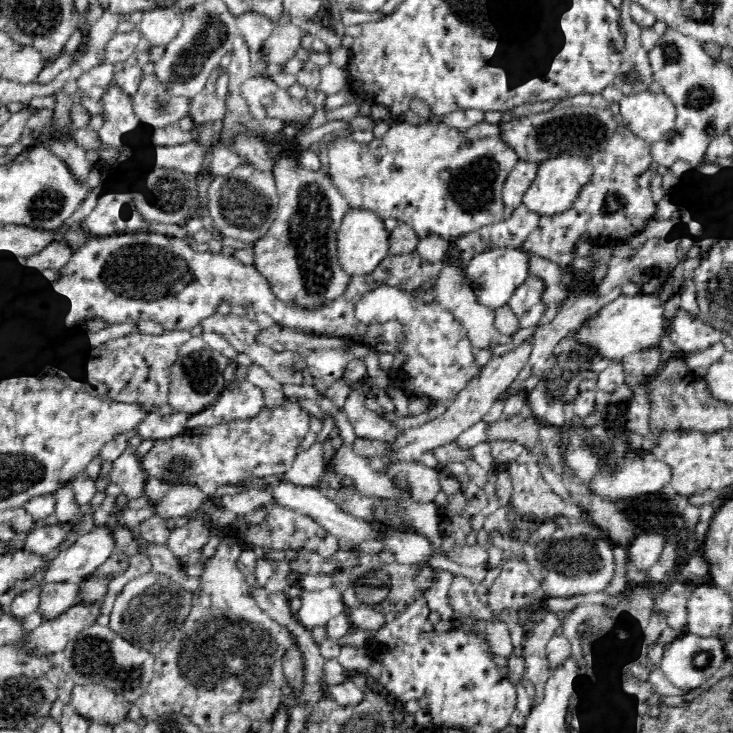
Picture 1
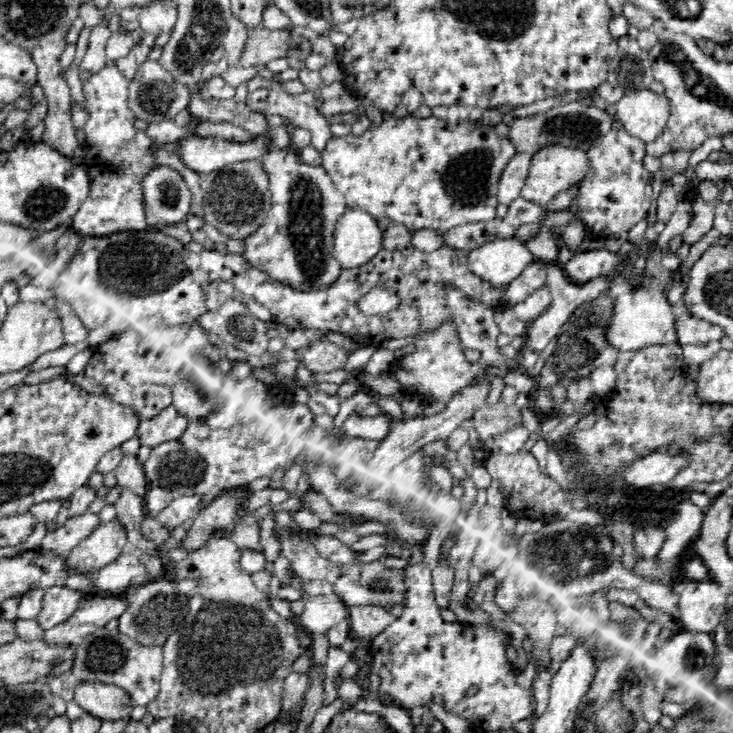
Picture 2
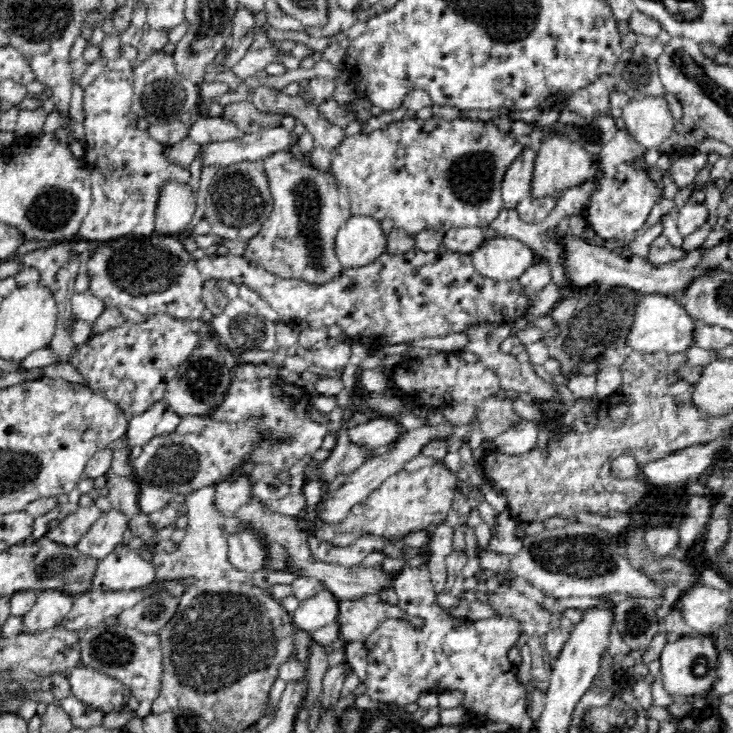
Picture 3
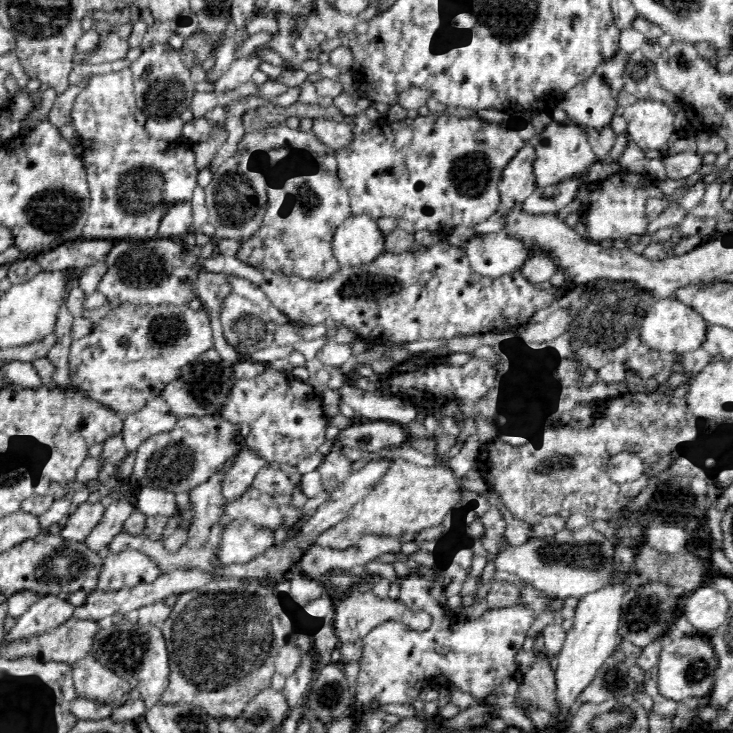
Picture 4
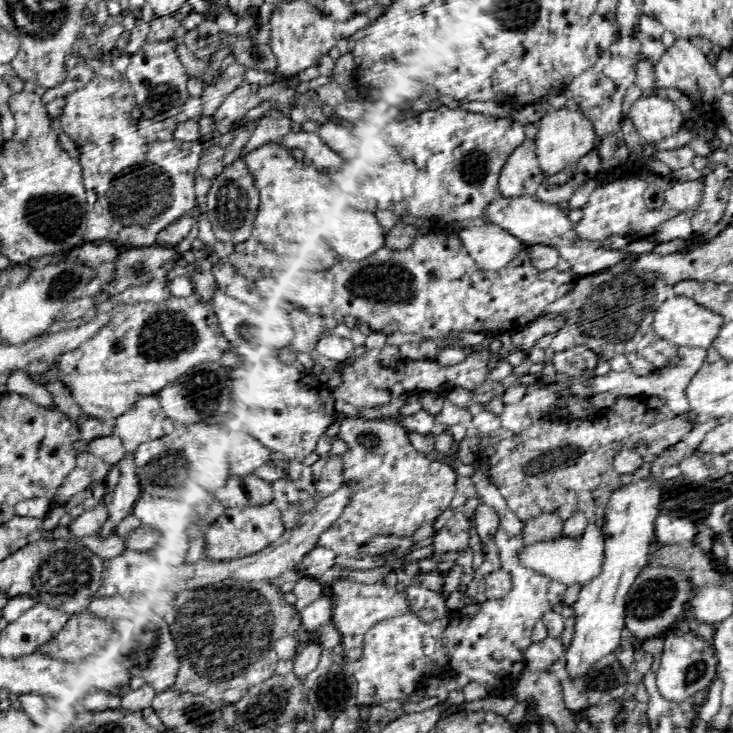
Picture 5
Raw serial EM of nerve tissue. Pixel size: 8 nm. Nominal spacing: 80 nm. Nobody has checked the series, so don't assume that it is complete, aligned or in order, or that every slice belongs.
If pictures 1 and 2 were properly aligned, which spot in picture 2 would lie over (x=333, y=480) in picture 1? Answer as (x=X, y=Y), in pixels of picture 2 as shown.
(x=339, y=482)

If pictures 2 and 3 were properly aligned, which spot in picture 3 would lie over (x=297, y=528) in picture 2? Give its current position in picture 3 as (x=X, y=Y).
(x=292, y=525)

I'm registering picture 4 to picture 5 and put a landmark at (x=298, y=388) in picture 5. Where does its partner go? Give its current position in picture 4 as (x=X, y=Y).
(x=295, y=393)

